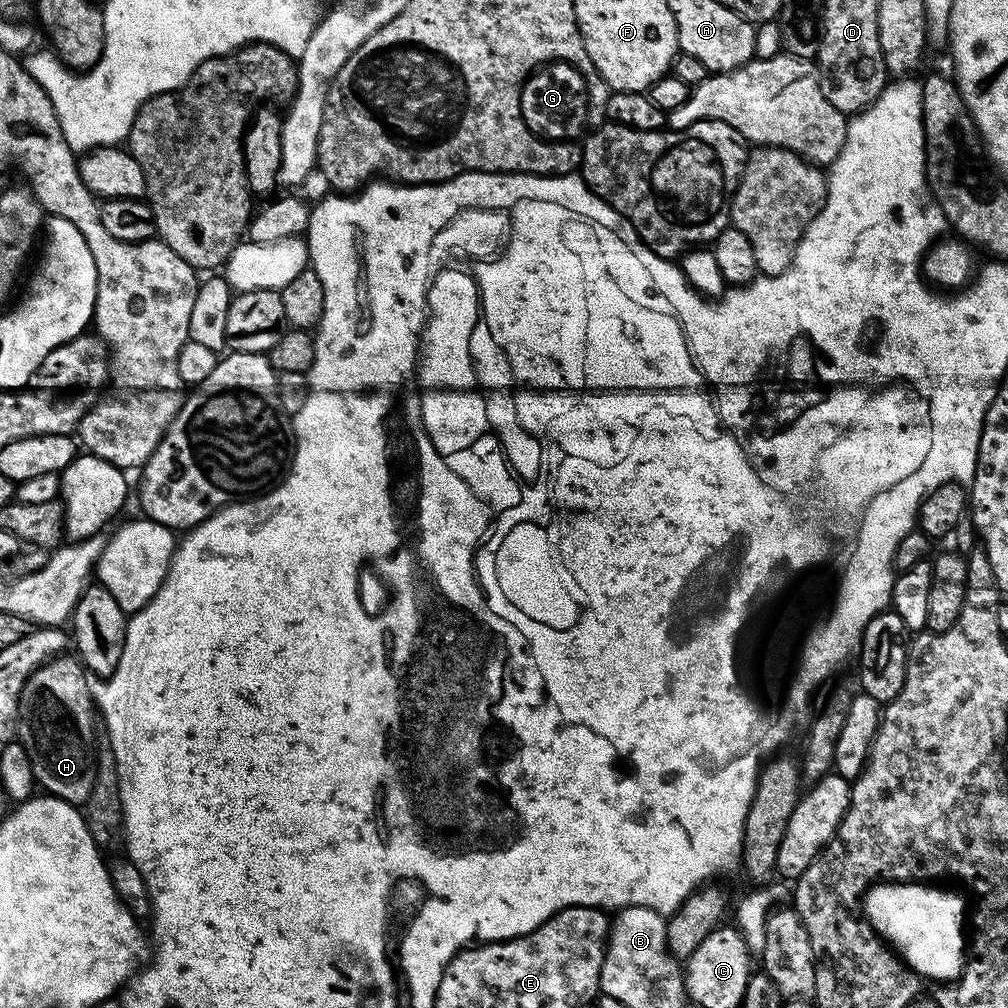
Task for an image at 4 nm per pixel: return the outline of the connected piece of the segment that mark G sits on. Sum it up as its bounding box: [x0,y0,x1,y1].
[520,62,590,142]

